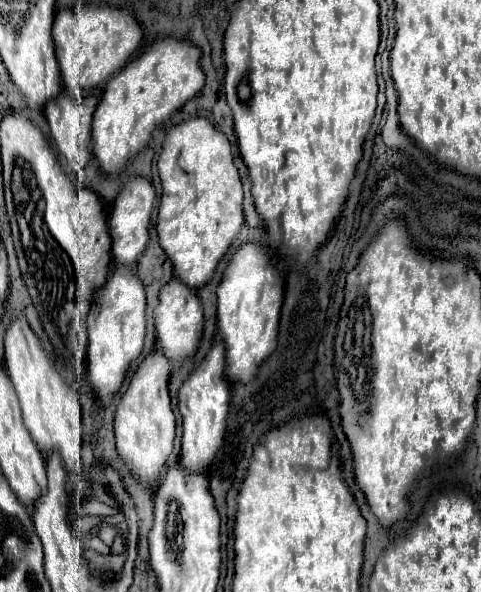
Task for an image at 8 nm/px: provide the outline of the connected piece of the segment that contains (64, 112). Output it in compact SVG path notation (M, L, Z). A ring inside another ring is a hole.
M61 93L55 101L49 101L45 105L45 119L51 129L51 139L55 141L59 153L65 155L69 167L77 173L91 159L91 121L93 121L95 107L97 107L95 97L85 97L83 101L71 101L71 97L67 97L67 93Z

